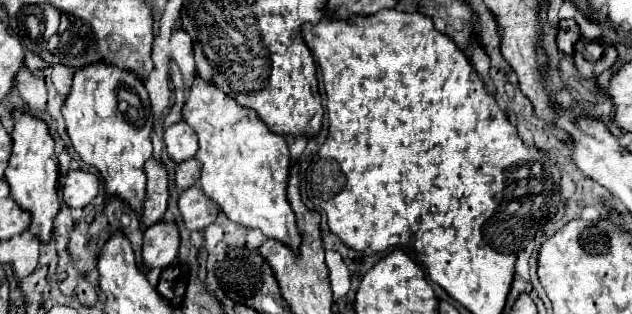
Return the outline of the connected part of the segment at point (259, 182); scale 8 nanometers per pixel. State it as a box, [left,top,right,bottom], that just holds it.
[184,76,300,254]

